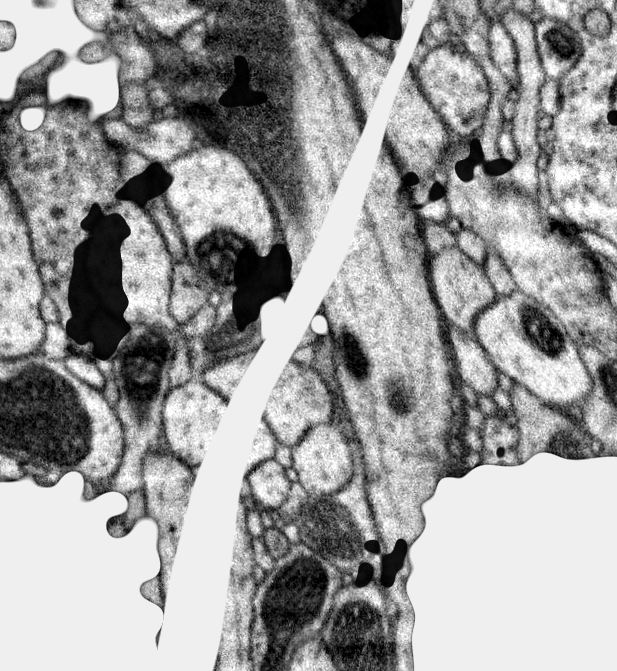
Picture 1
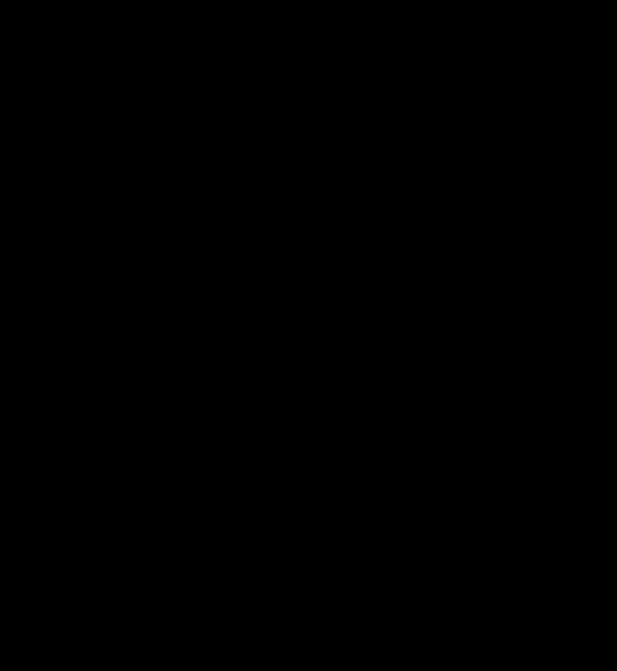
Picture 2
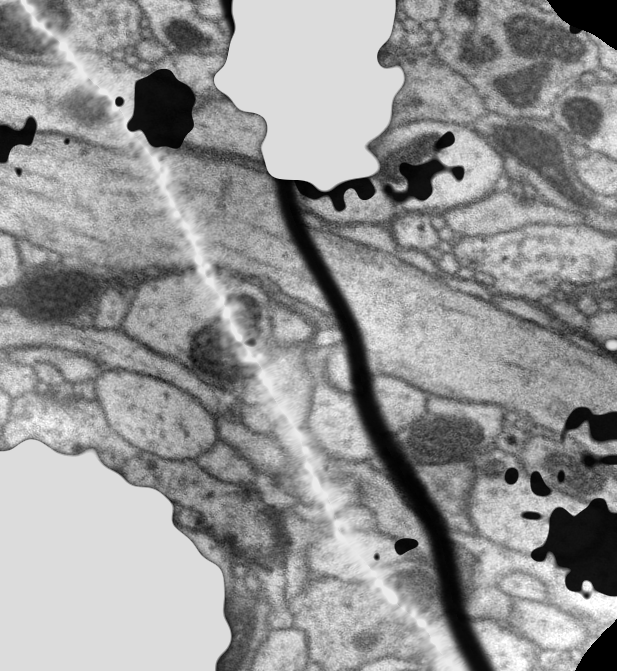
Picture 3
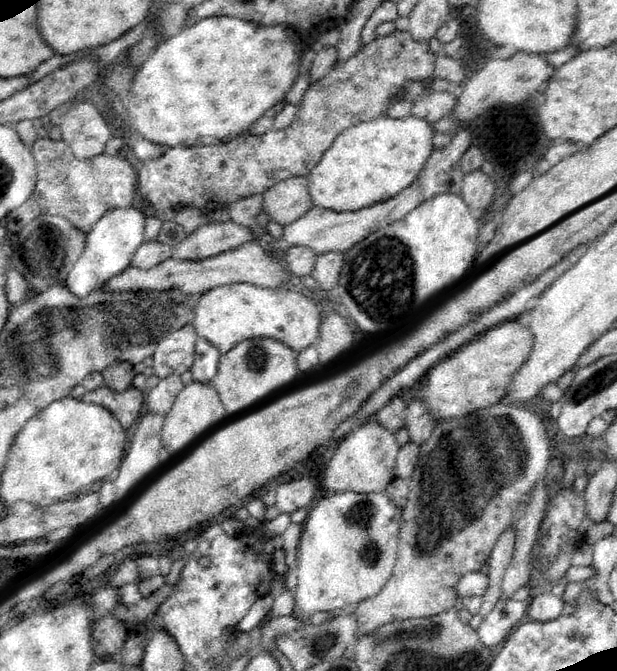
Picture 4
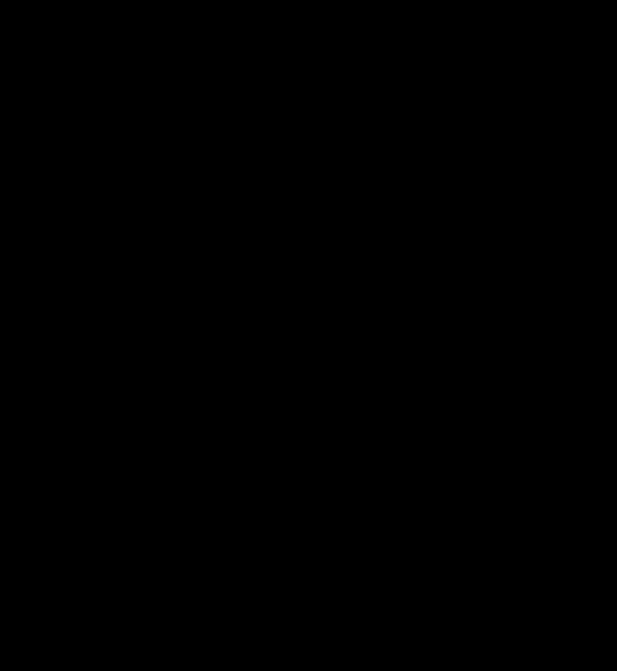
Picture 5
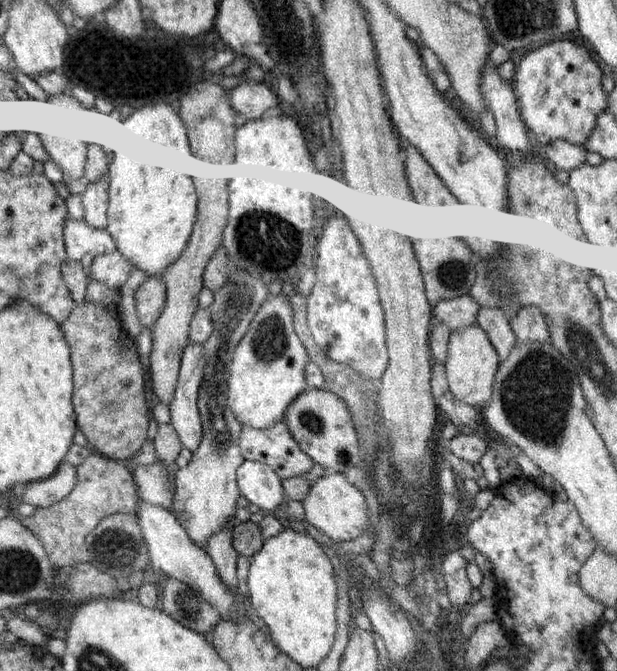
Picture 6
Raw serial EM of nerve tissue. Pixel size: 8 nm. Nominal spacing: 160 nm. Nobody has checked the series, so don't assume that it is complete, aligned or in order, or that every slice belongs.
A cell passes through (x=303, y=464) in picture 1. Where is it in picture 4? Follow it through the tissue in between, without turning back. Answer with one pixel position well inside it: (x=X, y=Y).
(x=197, y=414)

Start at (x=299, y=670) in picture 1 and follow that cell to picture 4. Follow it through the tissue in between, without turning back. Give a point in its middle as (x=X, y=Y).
(x=69, y=447)

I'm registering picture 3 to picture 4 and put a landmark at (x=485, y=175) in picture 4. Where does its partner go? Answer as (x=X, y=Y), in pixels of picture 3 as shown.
(x=93, y=300)

